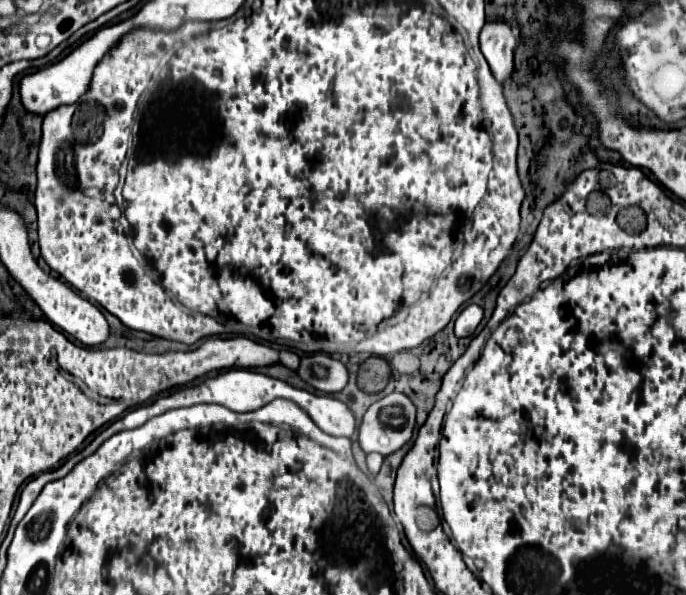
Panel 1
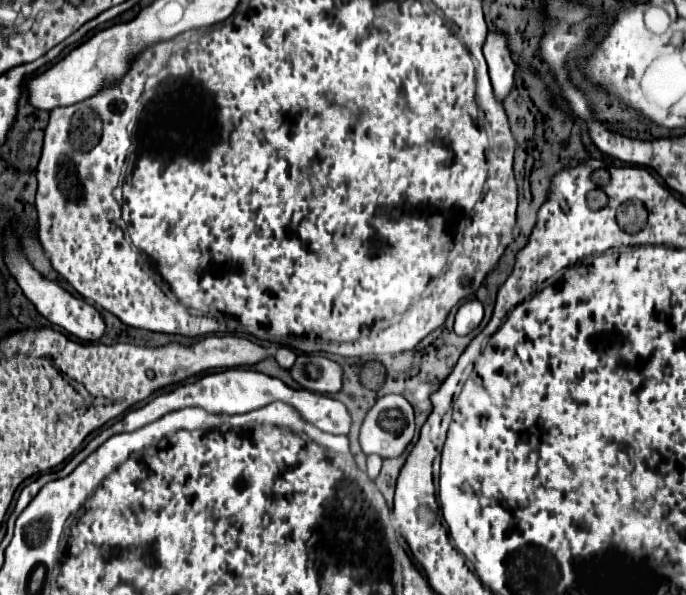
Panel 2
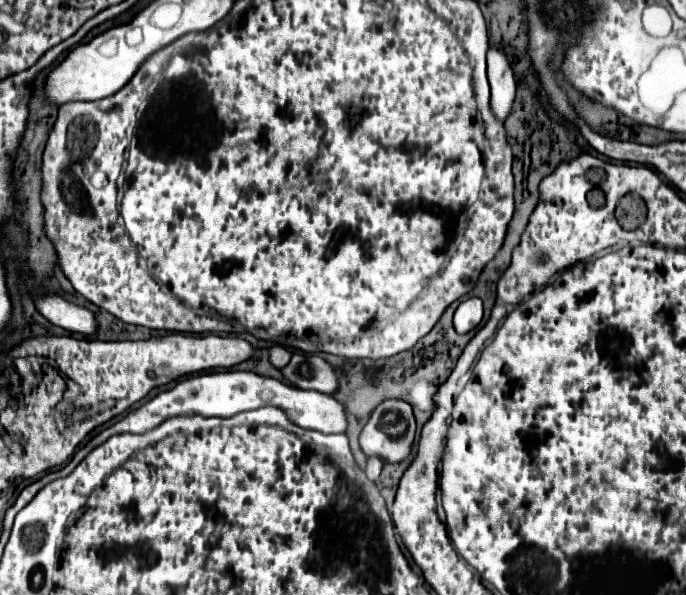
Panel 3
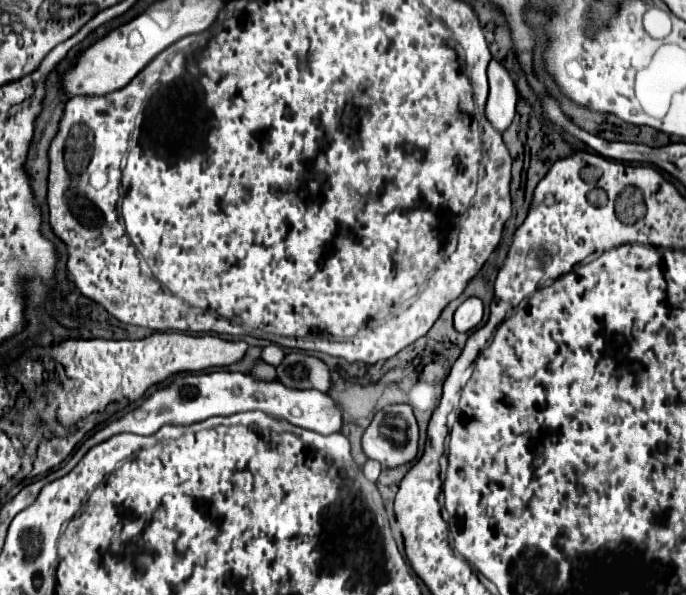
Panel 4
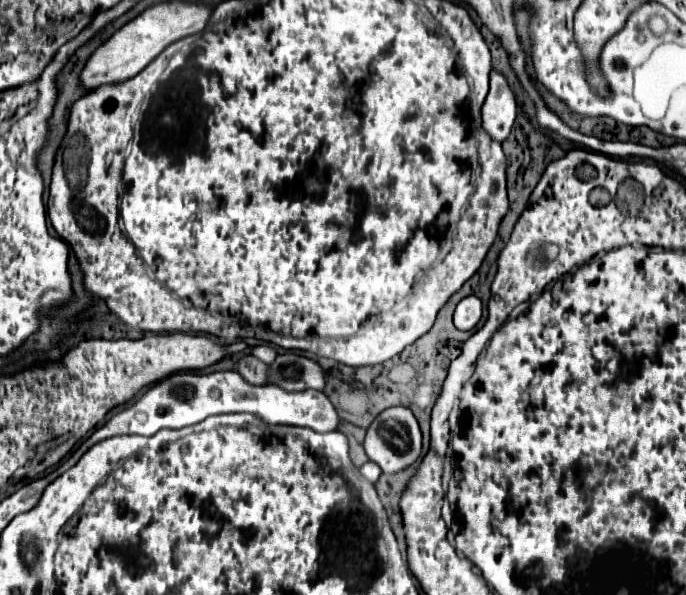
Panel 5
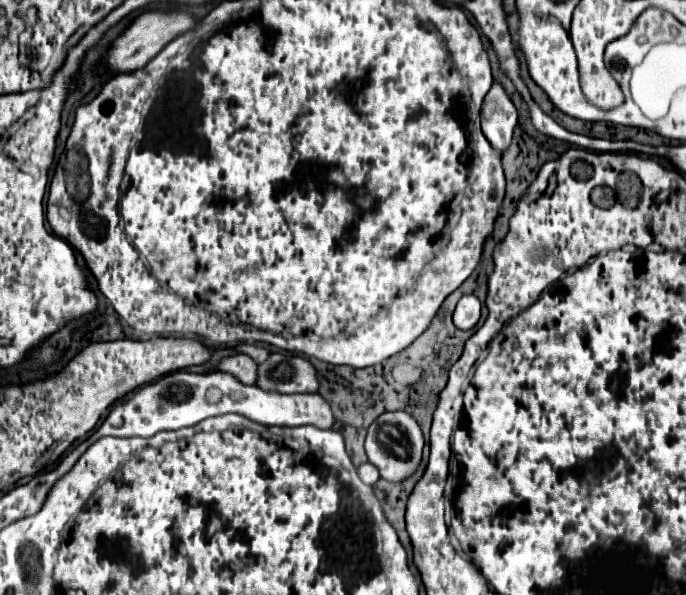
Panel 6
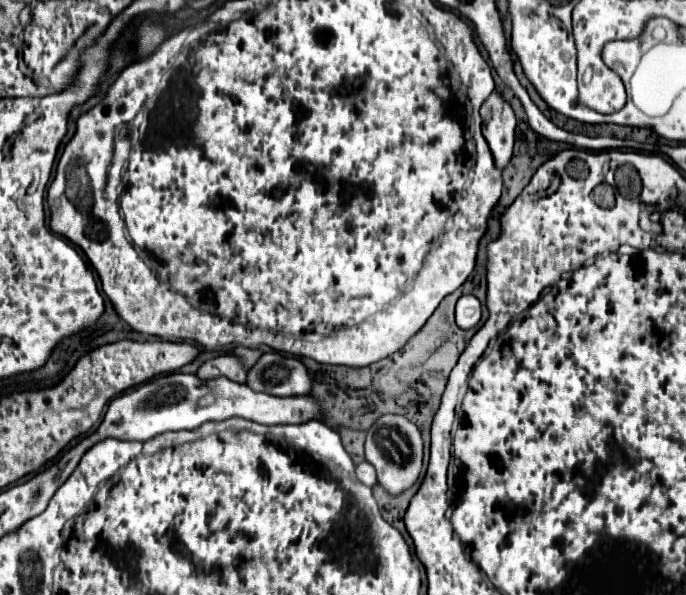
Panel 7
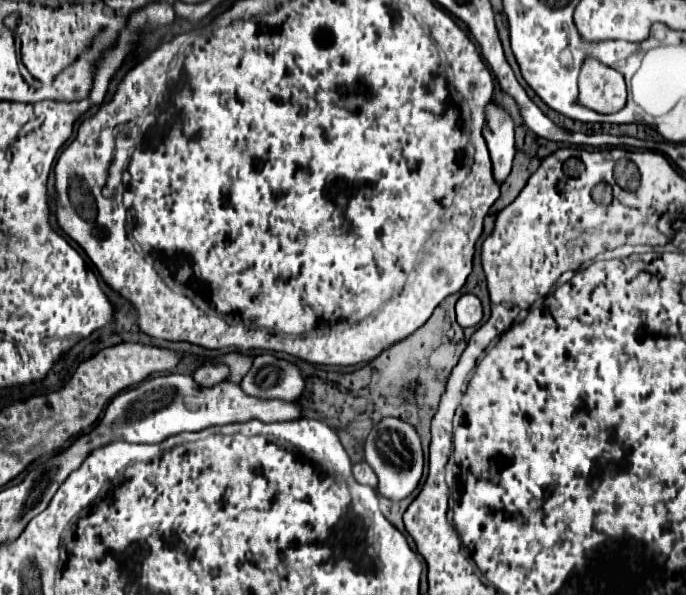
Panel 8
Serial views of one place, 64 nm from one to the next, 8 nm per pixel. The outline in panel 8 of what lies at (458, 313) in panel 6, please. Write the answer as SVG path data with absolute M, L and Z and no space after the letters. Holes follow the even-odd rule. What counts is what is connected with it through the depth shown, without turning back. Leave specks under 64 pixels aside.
M464 294L464 296L456 302L456 316L458 316L458 324L460 324L462 328L480 324L480 320L482 320L482 304L480 304L478 296L474 296L474 294Z

